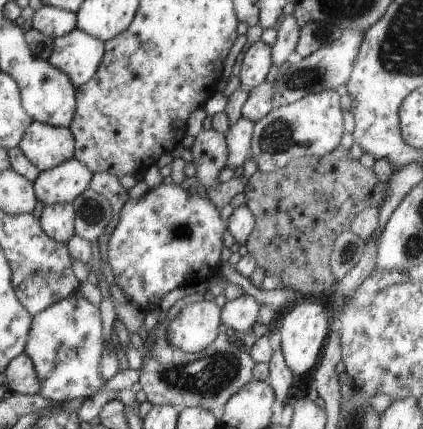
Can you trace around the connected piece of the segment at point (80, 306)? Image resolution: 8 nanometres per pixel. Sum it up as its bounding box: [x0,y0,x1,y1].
[24,289,107,403]

